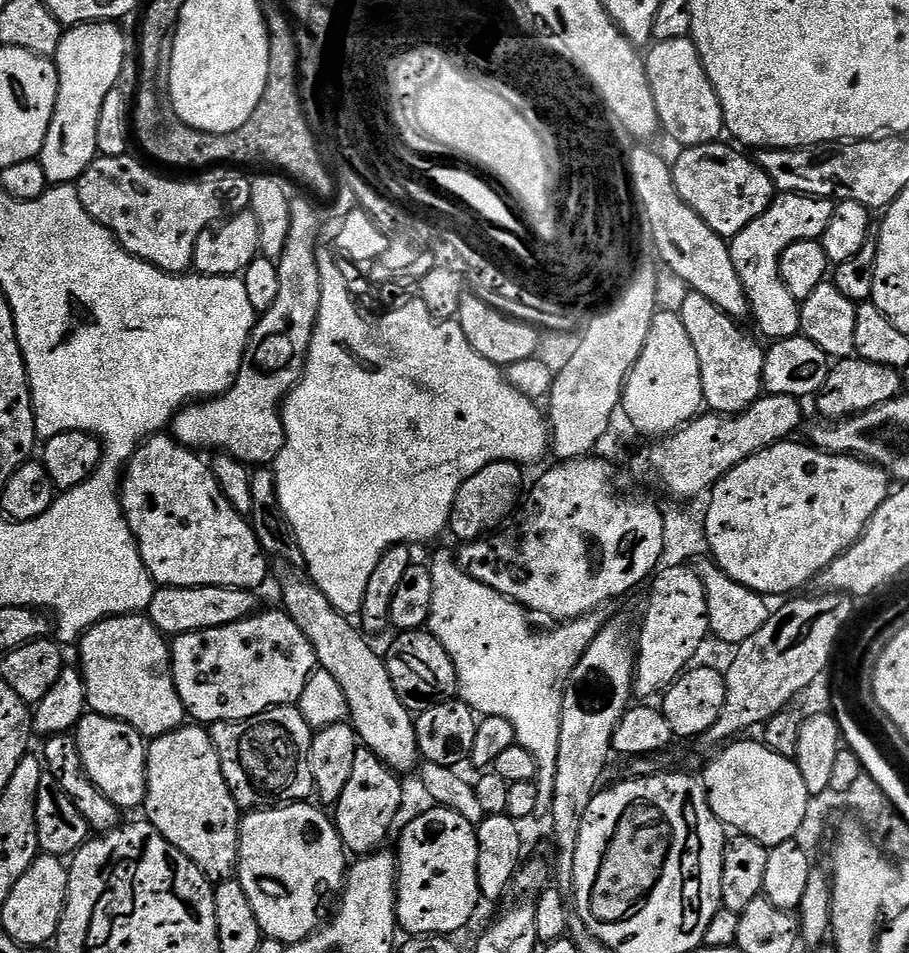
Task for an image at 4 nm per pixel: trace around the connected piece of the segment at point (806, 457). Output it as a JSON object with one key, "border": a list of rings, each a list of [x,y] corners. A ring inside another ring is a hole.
{"border":[[[785,442],[770,446],[731,468],[711,489],[709,512],[705,514],[705,536],[708,539],[708,551],[712,559],[734,582],[748,587],[750,591],[759,593],[765,598],[772,598],[772,596],[784,598],[789,594],[799,593],[801,591],[799,588],[803,584],[808,584],[811,580],[813,583],[825,568],[830,567],[854,541],[860,539],[860,535],[864,533],[864,527],[872,521],[878,506],[882,506],[882,502],[886,502],[886,498],[890,495],[890,487],[888,488],[890,477],[884,469],[877,468],[875,464],[854,456],[838,456],[835,452],[822,452],[807,443],[806,445],[792,443]]]}

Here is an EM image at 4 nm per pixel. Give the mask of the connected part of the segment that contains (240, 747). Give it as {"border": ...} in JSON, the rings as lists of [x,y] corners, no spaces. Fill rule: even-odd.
{"border":[[[299,707],[272,708],[249,720],[237,720],[211,725],[212,741],[222,762],[222,774],[228,783],[232,796],[244,810],[259,810],[273,806],[294,804],[305,799],[313,791],[312,775],[309,772],[308,755],[314,730],[302,718]]]}

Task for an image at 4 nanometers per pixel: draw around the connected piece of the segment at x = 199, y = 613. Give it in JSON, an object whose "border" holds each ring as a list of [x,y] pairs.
{"border":[[[198,586],[197,588],[157,587],[146,615],[152,625],[165,637],[175,638],[191,632],[205,632],[211,628],[230,626],[239,620],[247,620],[257,611],[255,591],[226,586]]]}

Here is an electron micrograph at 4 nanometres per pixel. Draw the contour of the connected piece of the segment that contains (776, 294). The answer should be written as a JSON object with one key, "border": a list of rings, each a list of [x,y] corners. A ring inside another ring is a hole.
{"border":[[[797,192],[780,194],[761,216],[750,222],[750,226],[731,237],[734,270],[738,270],[738,278],[746,290],[751,319],[756,319],[756,328],[765,341],[801,335],[800,304],[794,294],[786,290],[786,282],[782,282],[780,259],[786,246],[794,246],[794,242],[820,240],[826,226],[830,226],[835,209],[833,201],[823,200],[821,196],[800,196]]]}

